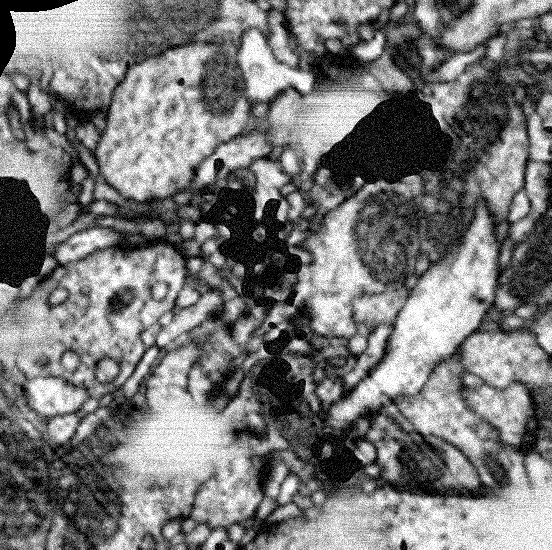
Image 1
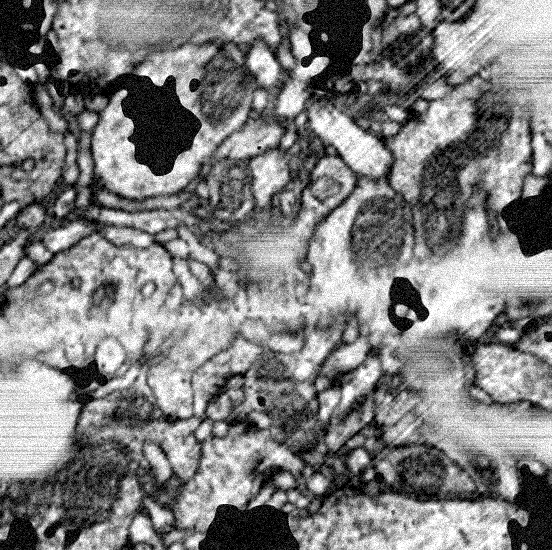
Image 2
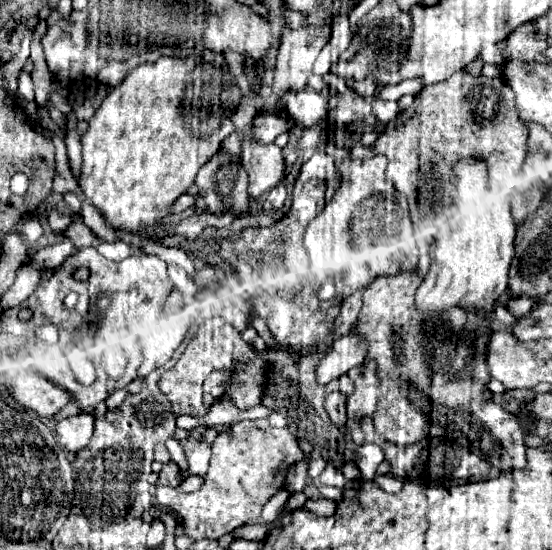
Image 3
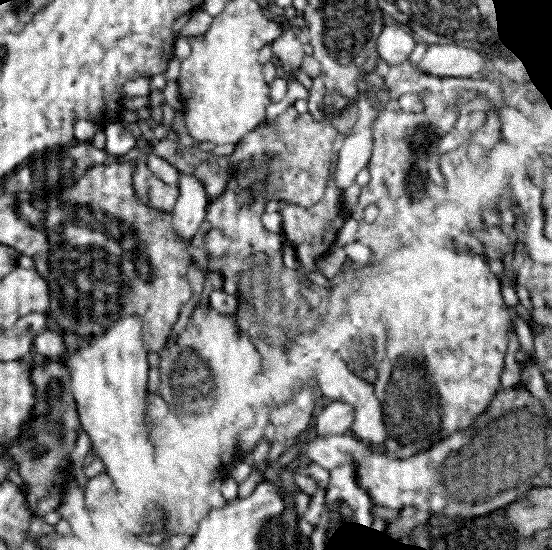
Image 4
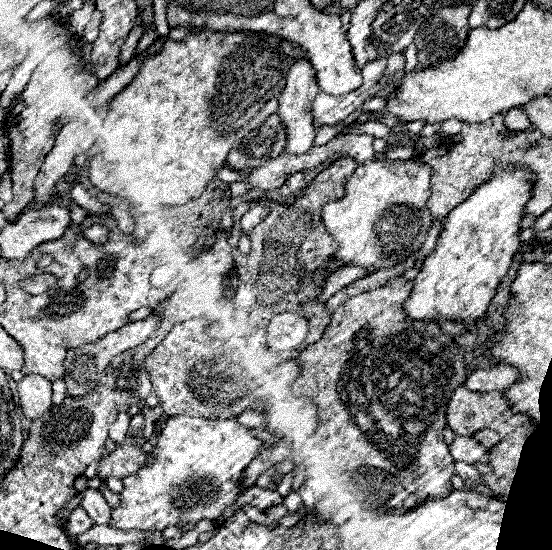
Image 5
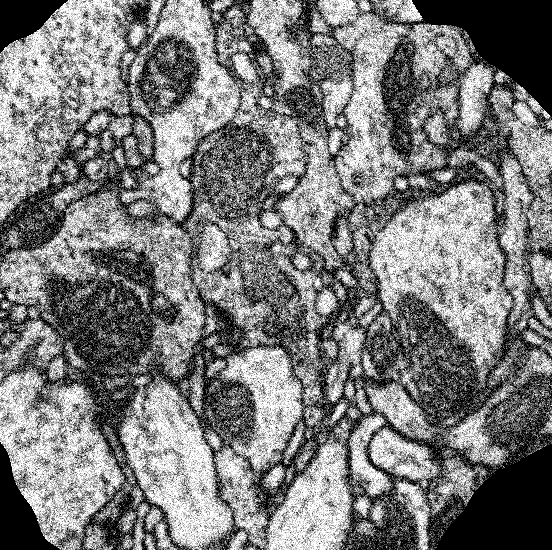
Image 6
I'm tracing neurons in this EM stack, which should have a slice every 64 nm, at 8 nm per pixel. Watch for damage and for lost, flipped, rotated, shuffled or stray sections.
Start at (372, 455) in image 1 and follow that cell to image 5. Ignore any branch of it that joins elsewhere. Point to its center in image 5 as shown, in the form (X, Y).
(313, 490)

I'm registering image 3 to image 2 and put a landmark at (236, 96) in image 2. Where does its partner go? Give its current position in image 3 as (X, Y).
(223, 101)

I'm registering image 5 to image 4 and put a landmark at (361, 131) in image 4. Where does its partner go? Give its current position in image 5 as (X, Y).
(117, 345)

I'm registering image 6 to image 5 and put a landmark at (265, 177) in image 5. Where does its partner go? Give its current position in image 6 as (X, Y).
(349, 325)

